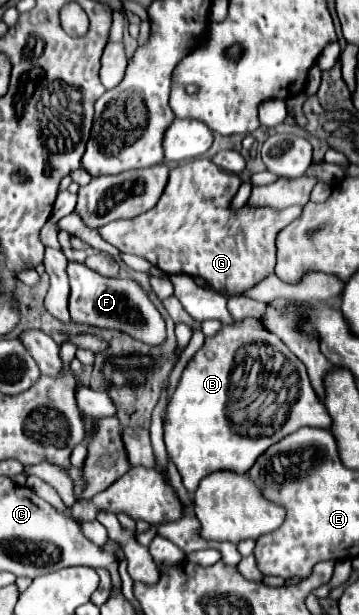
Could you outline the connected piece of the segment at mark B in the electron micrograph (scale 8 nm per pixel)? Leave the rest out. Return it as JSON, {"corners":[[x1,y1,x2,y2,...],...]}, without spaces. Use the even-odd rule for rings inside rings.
{"corners":[[245,318,235,322,235,326,223,326,215,336,205,338,201,350,197,350,189,360,169,400,163,432,167,454,177,466,183,486,189,494,193,494,199,480,207,474,217,470,237,470,241,474,247,472,257,456,263,454,271,444,303,426,331,426,331,416,317,394,313,394,305,364,281,342,281,338,265,330,261,320]]}

